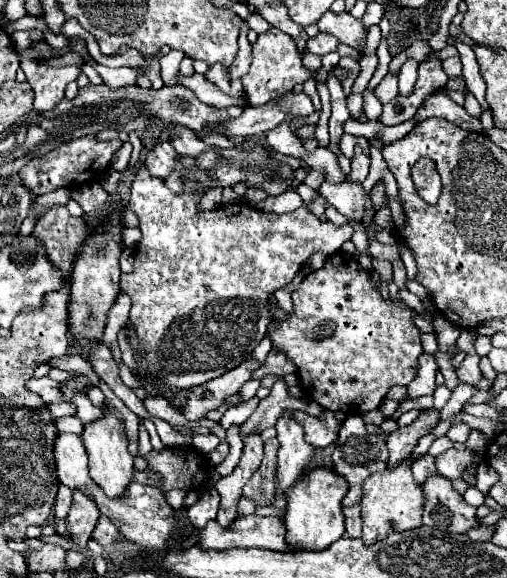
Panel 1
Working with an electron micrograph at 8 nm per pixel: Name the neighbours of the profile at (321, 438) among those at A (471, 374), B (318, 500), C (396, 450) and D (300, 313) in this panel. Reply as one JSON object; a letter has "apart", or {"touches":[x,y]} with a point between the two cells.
{"A":"apart","B":"apart","C":"apart","D":{"touches":[336,410]}}

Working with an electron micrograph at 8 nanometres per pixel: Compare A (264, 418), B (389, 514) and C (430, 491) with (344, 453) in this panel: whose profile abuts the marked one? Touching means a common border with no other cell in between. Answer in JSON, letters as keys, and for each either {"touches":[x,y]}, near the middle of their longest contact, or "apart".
{"A":"apart","B":{"touches":[364,480]},"C":"apart"}

